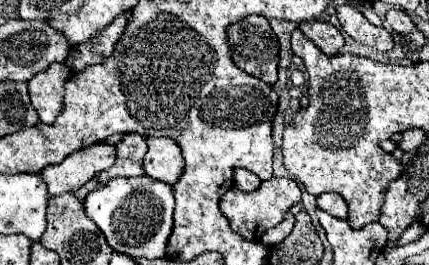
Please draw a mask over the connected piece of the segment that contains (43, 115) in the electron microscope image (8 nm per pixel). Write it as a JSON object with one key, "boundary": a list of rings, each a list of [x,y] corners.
{"boundary":[[[54,62],[50,64],[48,70],[28,80],[28,94],[40,122],[52,124],[54,118],[60,114],[64,98],[64,82],[68,78],[70,70],[66,68],[66,64]]]}

